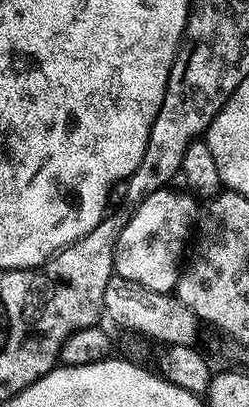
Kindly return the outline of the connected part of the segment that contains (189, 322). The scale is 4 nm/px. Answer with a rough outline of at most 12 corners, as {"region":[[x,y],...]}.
{"region":[[117,275],[103,314],[168,345],[194,345],[200,322],[177,296]]}

